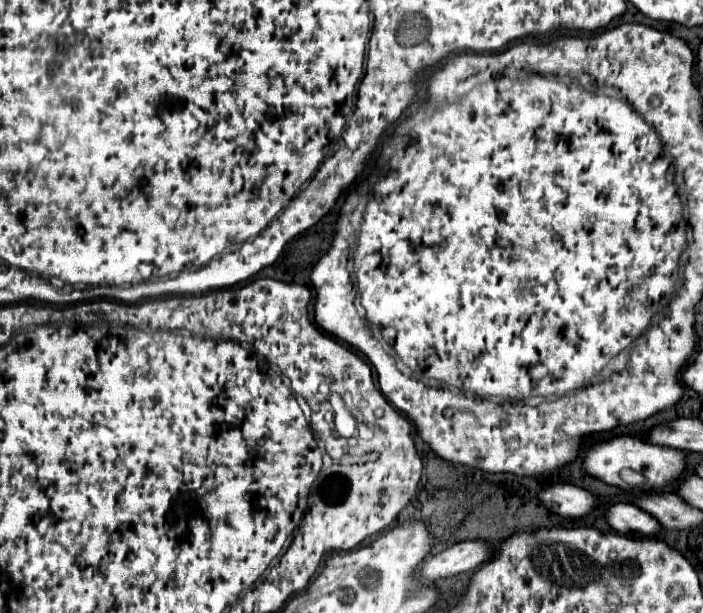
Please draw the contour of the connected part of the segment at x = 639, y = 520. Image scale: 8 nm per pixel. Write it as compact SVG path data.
M625 502L609 504L605 508L605 518L607 518L607 524L619 534L639 532L641 536L651 536L661 528L661 524L653 516Z

